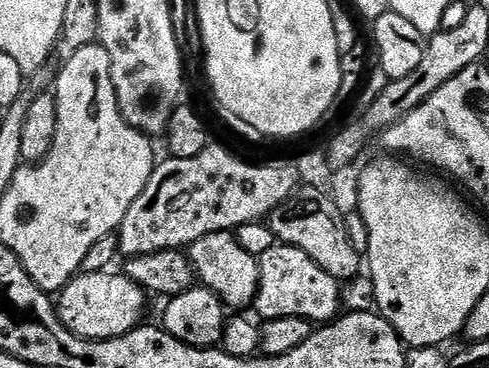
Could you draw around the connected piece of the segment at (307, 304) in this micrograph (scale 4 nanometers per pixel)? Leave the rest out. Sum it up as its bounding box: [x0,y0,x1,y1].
[255,243,343,322]

